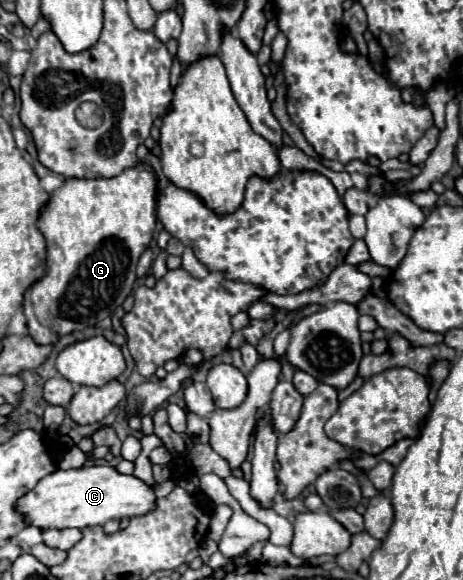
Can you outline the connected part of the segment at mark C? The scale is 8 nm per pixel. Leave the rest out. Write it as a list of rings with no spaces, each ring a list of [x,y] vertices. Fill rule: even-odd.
[[[90,465],[80,469],[56,469],[40,479],[32,491],[16,501],[16,511],[24,517],[26,525],[38,529],[66,529],[66,527],[92,527],[104,525],[108,519],[138,517],[154,509],[156,497],[152,487],[132,475],[120,475],[110,465]]]

